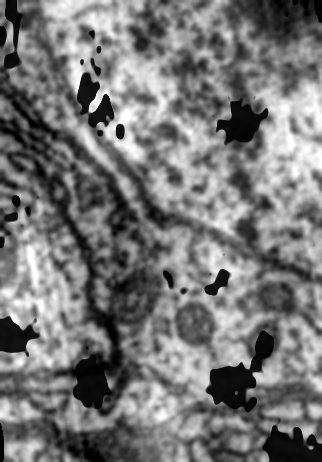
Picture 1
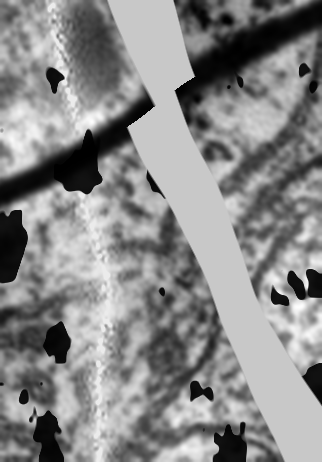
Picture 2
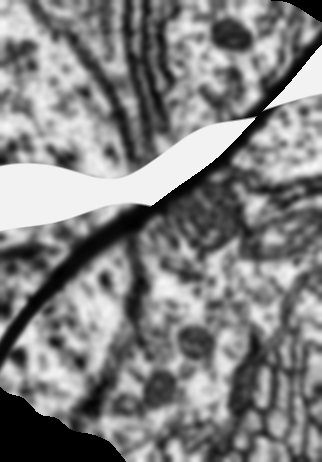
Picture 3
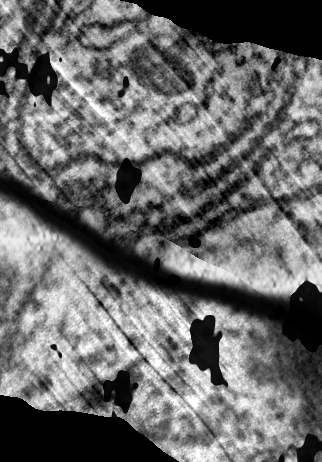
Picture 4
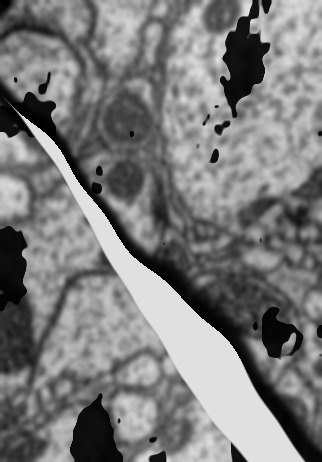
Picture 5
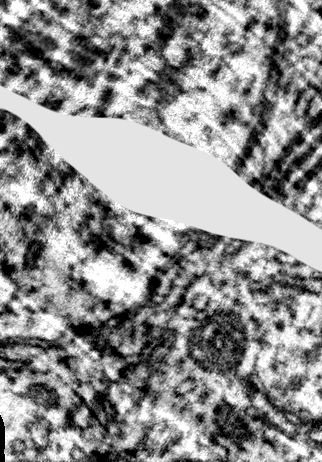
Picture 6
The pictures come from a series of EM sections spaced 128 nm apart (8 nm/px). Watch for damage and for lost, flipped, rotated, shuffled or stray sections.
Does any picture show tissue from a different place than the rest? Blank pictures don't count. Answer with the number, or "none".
5

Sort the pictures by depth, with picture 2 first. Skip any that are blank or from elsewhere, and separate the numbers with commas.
2, 1, 4, 3, 6

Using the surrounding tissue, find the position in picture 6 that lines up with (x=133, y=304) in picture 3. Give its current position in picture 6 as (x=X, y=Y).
(x=97, y=340)

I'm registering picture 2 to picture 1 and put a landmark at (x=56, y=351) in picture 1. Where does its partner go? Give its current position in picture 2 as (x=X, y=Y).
(x=232, y=409)

